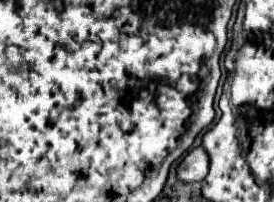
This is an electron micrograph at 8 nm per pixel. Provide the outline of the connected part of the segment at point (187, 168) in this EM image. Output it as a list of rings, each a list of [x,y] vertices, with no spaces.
[[[197,147],[181,159],[177,167],[177,177],[183,183],[195,183],[201,181],[205,175],[207,175],[207,153],[203,153],[203,147]]]

